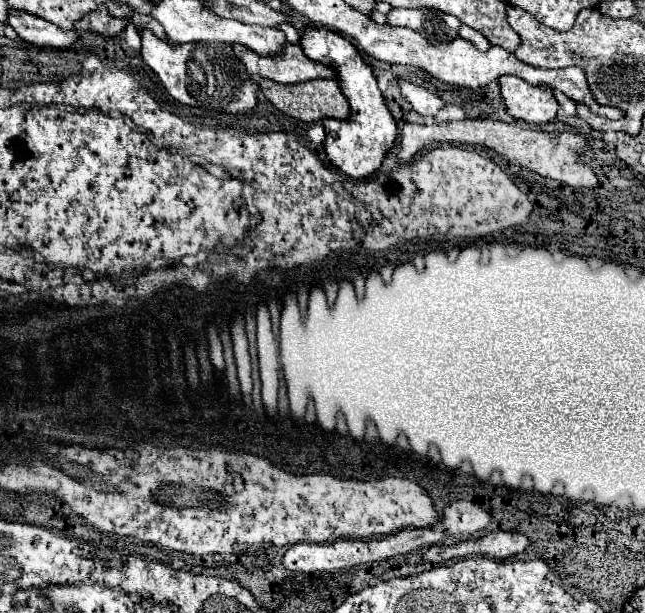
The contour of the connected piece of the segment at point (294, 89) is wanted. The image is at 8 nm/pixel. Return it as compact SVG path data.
M261 79L259 81L259 87L263 91L263 95L283 113L299 119L299 121L305 121L305 123L311 123L311 121L321 121L321 119L327 119L327 117L335 117L335 119L347 119L351 115L351 107L347 103L347 97L343 95L343 91L339 89L337 81L333 79L315 79L315 81L309 81L309 83L299 83L299 85L281 85L281 83L273 83L269 79Z

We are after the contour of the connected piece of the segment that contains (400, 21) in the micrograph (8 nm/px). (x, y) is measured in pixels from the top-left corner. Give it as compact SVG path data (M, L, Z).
M393 9L387 15L391 25L401 25L417 31L429 43L449 43L459 37L461 21L453 15L435 9Z

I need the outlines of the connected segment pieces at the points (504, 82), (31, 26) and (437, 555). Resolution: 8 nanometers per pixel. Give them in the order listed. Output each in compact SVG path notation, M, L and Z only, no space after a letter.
M503 75L499 79L499 85L505 111L513 119L521 119L533 125L549 123L555 119L559 103L555 101L551 87L531 85L527 81L509 75Z
M15 11L13 15L9 15L9 25L31 45L39 47L39 49L57 49L57 51L65 51L71 49L79 35L75 31L63 31L53 23L47 23L41 17L35 17L31 13L25 11Z
M493 531L477 541L465 541L453 547L435 545L423 556L424 562L435 564L447 559L465 559L471 555L485 555L493 559L507 559L529 547L529 539L523 533Z

